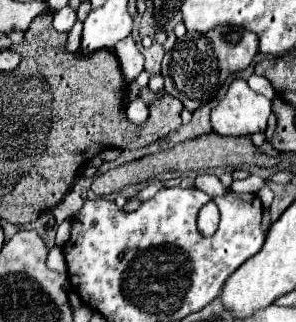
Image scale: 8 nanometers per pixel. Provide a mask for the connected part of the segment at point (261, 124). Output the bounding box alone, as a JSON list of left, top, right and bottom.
[212,78,272,136]

